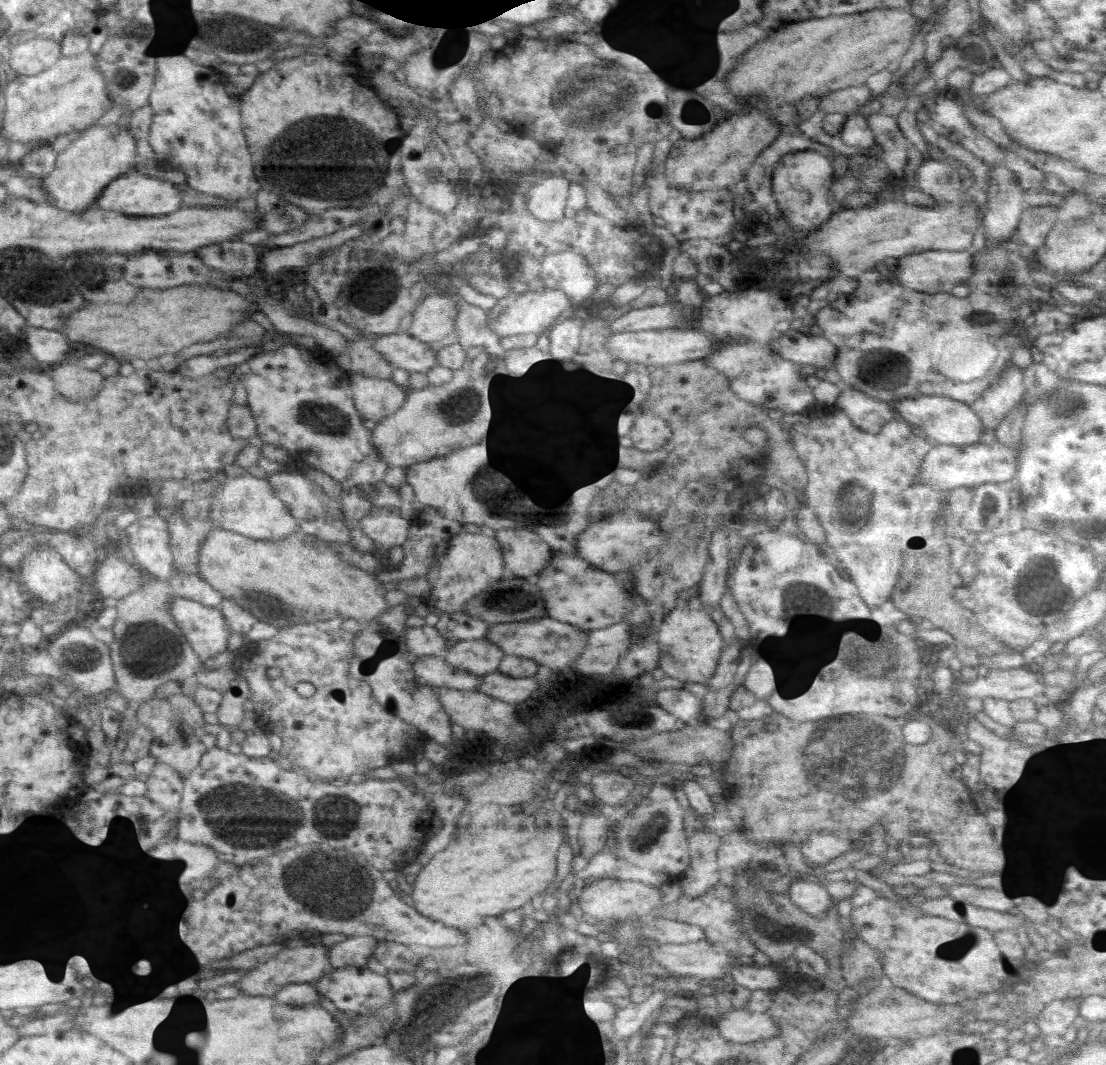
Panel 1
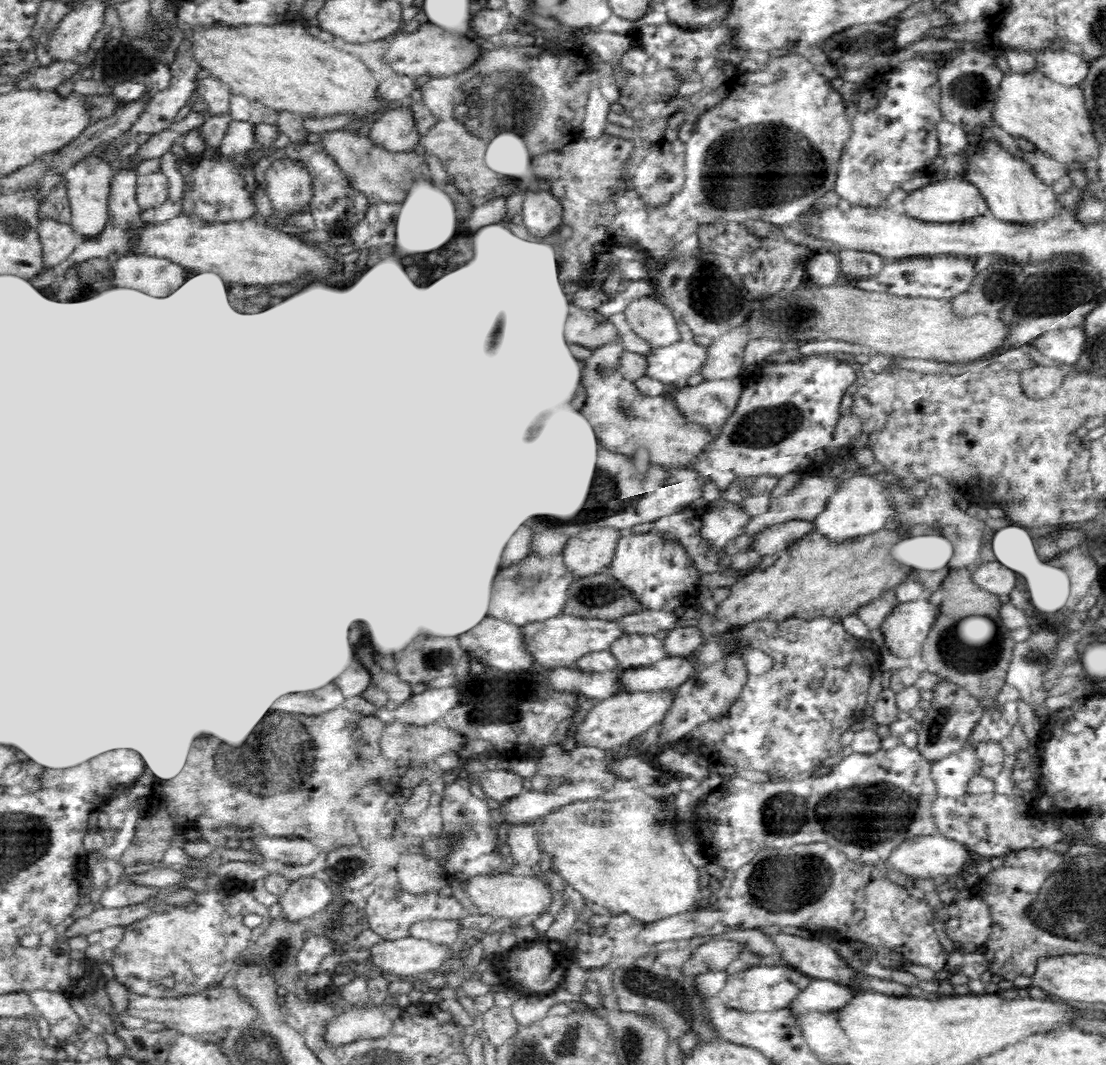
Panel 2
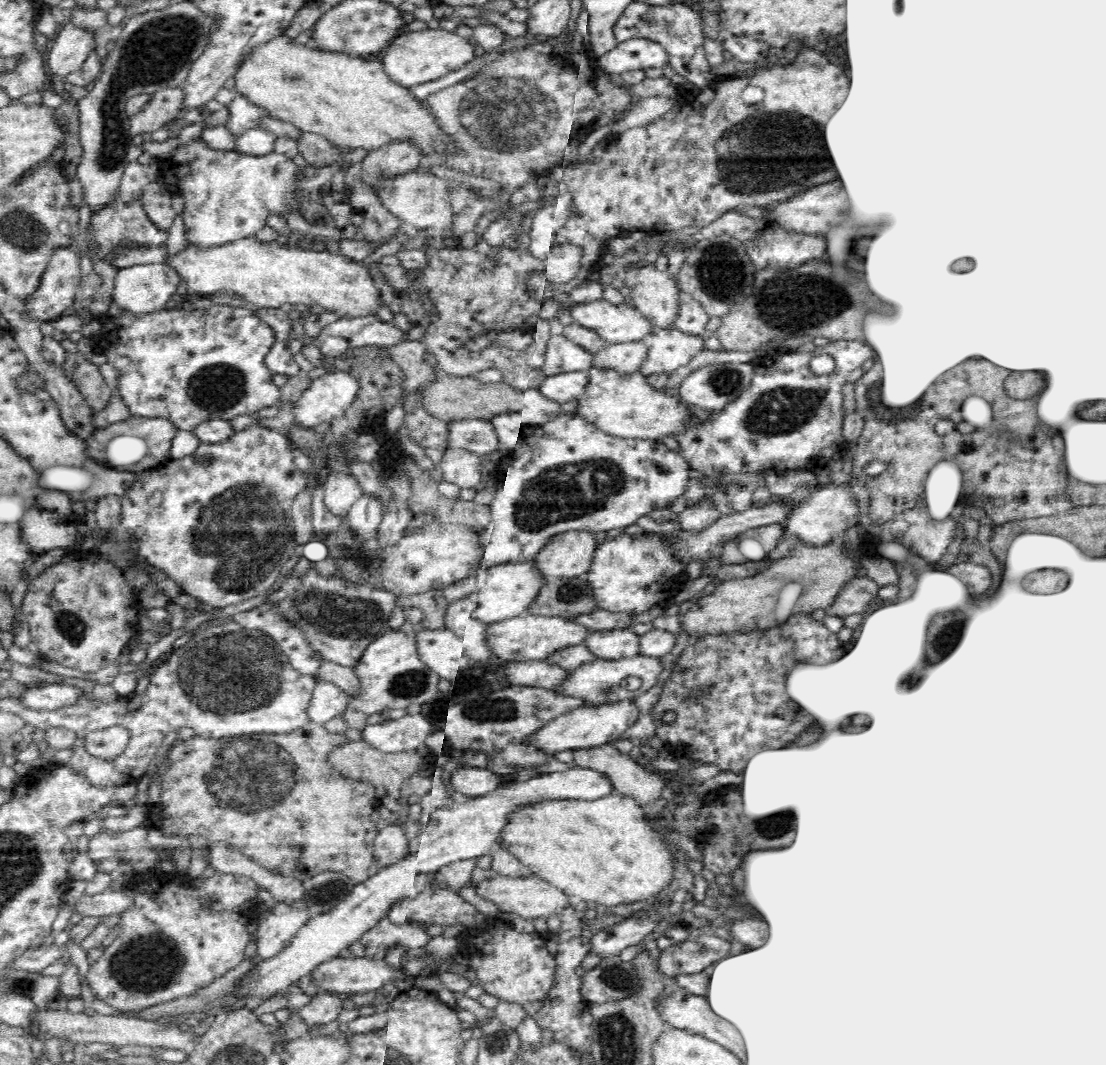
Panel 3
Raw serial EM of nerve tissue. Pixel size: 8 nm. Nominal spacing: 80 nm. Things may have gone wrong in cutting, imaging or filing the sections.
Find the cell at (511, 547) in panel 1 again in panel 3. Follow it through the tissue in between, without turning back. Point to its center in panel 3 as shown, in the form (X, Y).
(571, 554)

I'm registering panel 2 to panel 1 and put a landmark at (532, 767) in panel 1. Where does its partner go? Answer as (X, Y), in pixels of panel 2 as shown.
(587, 761)

